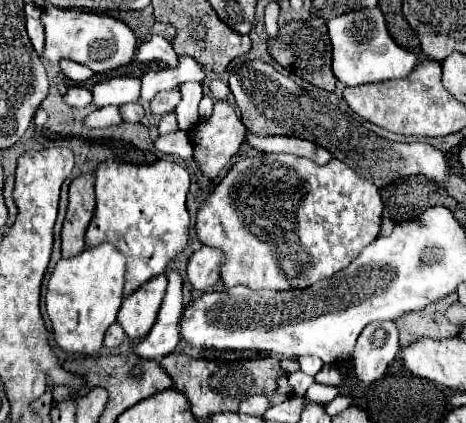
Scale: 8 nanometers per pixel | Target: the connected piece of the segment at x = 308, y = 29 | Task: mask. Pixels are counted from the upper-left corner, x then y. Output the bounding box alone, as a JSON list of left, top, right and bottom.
[268,16,336,92]

